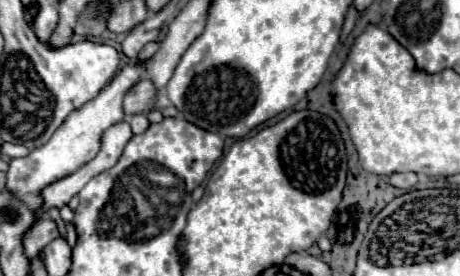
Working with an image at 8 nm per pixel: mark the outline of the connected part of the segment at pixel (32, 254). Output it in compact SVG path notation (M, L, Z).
M41 217L33 227L31 231L25 235L25 253L29 259L35 259L43 253L43 249L55 241L59 237L59 231L57 231L57 223L49 217Z

